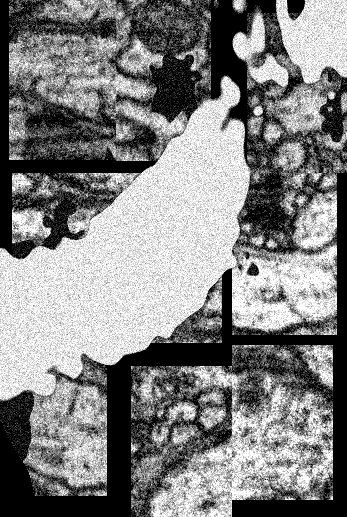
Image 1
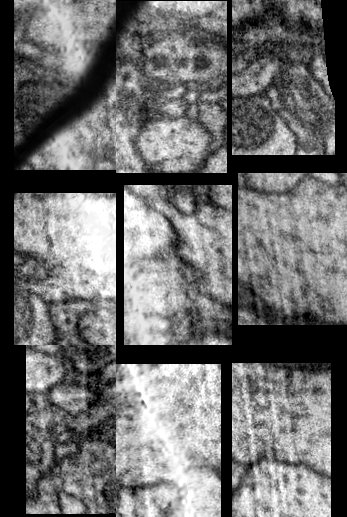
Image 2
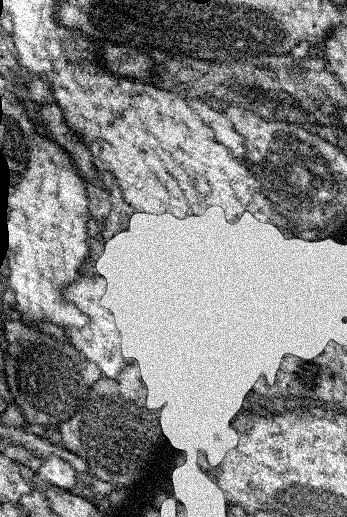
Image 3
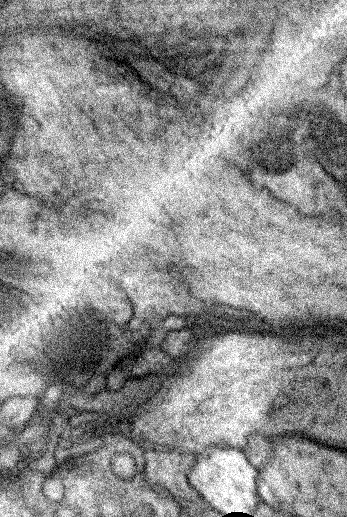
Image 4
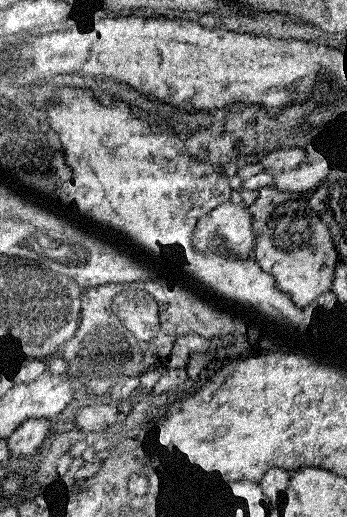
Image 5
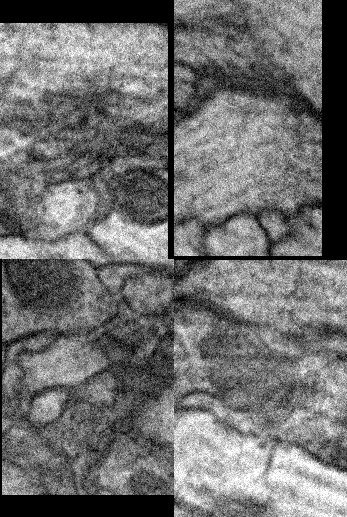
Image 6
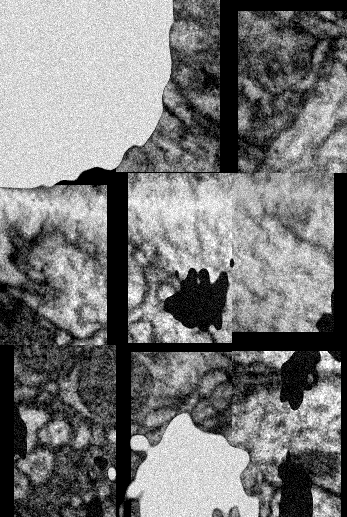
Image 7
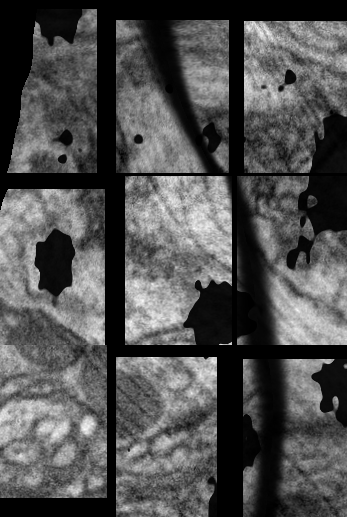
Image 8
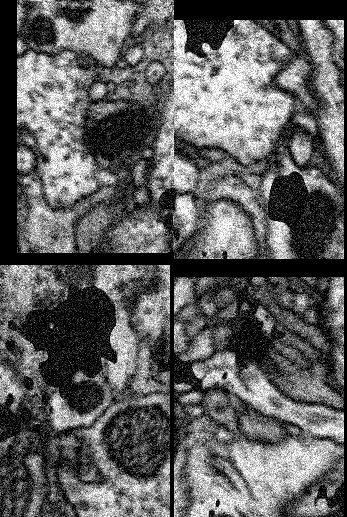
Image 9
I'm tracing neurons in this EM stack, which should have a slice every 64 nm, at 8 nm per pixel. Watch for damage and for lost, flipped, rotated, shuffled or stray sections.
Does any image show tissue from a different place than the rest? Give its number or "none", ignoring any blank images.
9

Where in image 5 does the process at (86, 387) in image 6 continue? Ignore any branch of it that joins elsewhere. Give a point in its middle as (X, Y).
(91, 419)

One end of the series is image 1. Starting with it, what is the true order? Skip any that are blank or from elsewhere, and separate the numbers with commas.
1, 6, 2, 5, 4, 8, 7, 3

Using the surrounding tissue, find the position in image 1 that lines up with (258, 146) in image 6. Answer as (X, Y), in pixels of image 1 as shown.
(268, 428)

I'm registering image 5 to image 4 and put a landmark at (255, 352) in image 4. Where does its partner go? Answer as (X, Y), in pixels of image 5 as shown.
(283, 372)

